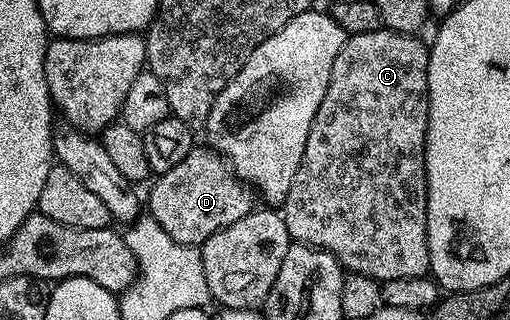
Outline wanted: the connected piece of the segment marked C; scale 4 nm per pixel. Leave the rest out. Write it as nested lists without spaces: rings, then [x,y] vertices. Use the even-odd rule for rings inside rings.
[[[387,29],[345,38],[338,57],[334,57],[334,69],[330,69],[330,85],[326,85],[326,97],[322,97],[322,105],[318,105],[318,113],[314,113],[314,125],[310,125],[310,137],[306,137],[302,165],[298,165],[298,173],[294,173],[294,185],[290,185],[290,193],[282,204],[289,240],[328,251],[339,261],[345,272],[353,275],[365,275],[383,281],[398,277],[422,277],[430,271],[430,245],[426,237],[429,48],[425,44],[423,47],[418,40],[416,35],[399,35],[397,31]]]

